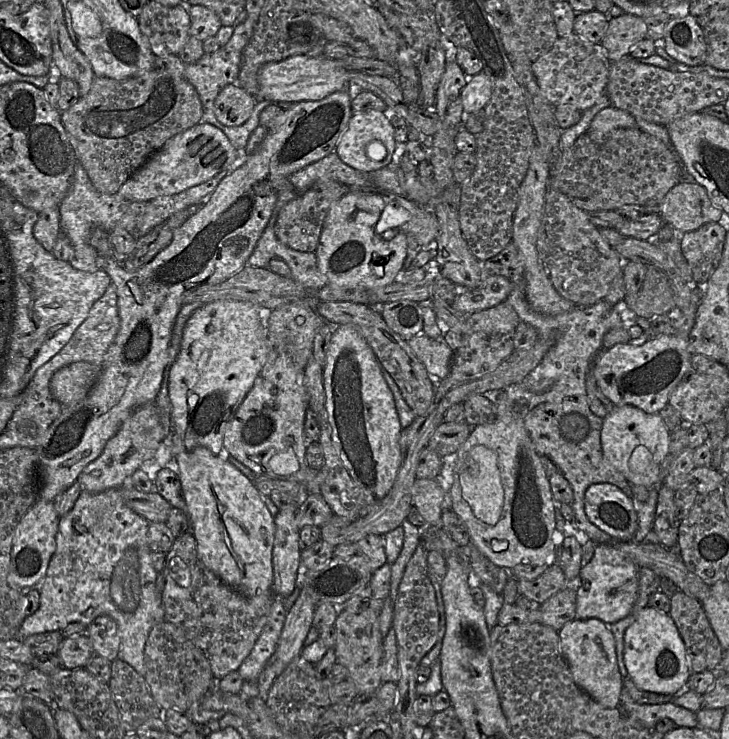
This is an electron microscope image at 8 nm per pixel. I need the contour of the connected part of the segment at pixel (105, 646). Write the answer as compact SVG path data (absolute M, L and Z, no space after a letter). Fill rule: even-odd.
M107 615L98 616L85 632L92 641L95 655L102 656L109 661L118 657L120 637L115 620Z

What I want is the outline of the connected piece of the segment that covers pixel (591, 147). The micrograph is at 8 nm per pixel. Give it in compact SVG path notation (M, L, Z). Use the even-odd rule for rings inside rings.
M617 128L612 131L603 132L593 132L587 130L585 133L580 135L574 144L567 150L561 152L561 155L556 162L556 164L550 169L549 185L553 188L559 190L565 194L571 202L579 207L580 209L590 212L590 211L600 211L600 210L613 210L616 211L624 205L639 205L639 206L651 206L660 205L666 194L679 182L682 181L683 167L676 153L667 147L662 141L656 137L643 132L640 128Z

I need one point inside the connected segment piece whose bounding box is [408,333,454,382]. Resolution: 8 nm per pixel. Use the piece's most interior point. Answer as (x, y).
(436, 356)

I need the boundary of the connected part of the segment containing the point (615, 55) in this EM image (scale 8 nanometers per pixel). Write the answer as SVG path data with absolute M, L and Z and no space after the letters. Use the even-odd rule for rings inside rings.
M624 12L616 18L608 18L600 45L612 63L628 55L631 48L646 35L647 26L643 18Z

